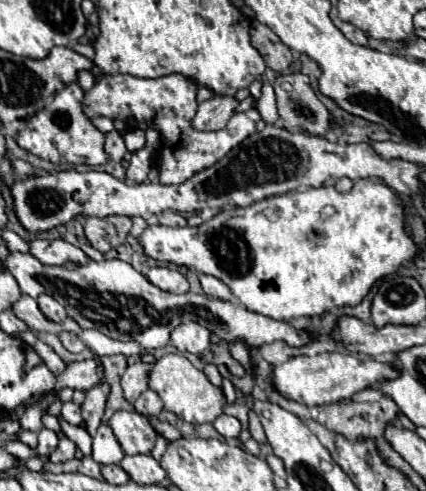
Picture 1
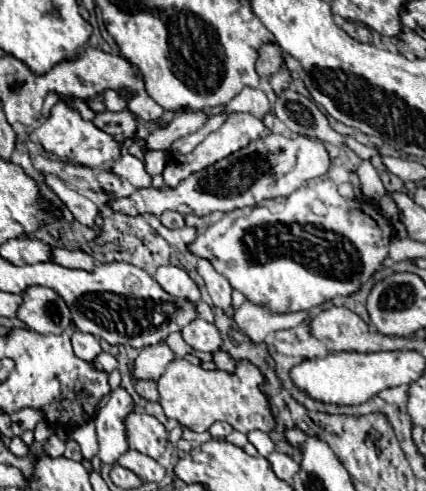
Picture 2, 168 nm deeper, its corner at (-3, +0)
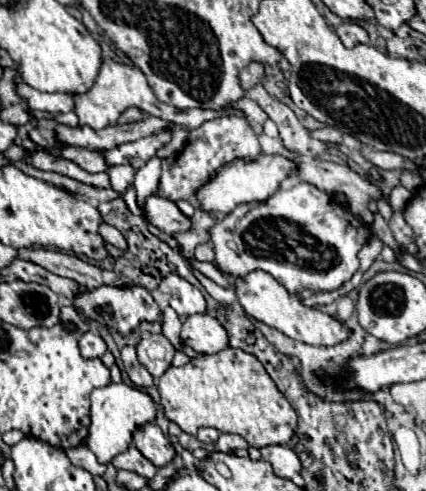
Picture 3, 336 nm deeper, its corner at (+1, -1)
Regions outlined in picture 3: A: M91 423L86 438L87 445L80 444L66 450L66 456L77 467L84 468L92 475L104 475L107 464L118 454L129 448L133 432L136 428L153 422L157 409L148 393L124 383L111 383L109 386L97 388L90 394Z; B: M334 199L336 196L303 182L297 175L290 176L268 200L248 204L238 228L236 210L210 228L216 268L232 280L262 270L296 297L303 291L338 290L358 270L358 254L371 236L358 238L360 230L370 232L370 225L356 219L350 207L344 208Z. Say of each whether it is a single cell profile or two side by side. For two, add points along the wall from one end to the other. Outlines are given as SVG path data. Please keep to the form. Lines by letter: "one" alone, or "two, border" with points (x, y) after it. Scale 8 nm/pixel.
A: two, border (87, 445), (95, 457), (106, 465)
B: one

